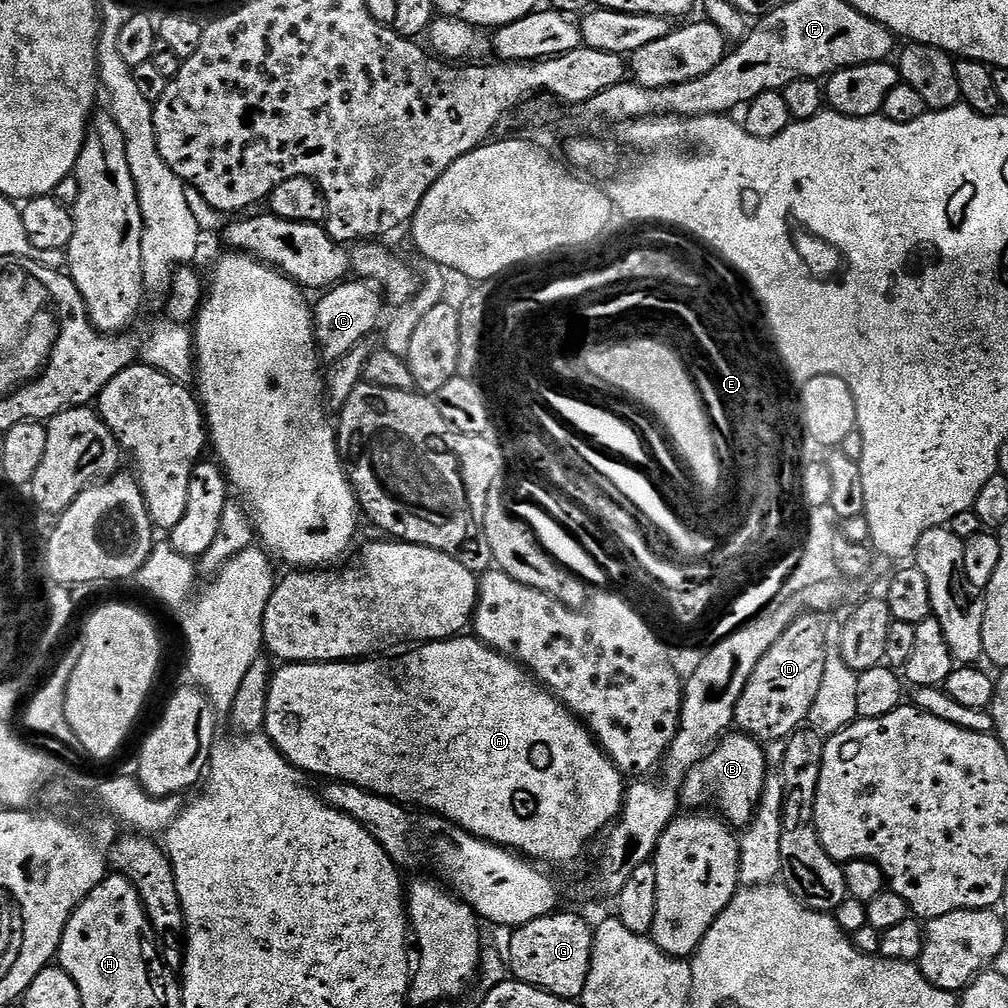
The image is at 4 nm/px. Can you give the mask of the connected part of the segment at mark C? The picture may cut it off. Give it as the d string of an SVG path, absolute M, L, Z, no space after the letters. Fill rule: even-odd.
M352 278L337 284L335 288L327 289L321 296L324 297L314 304L316 342L323 355L329 361L334 361L354 350L354 346L377 331L380 315L386 305L386 293L378 280Z

